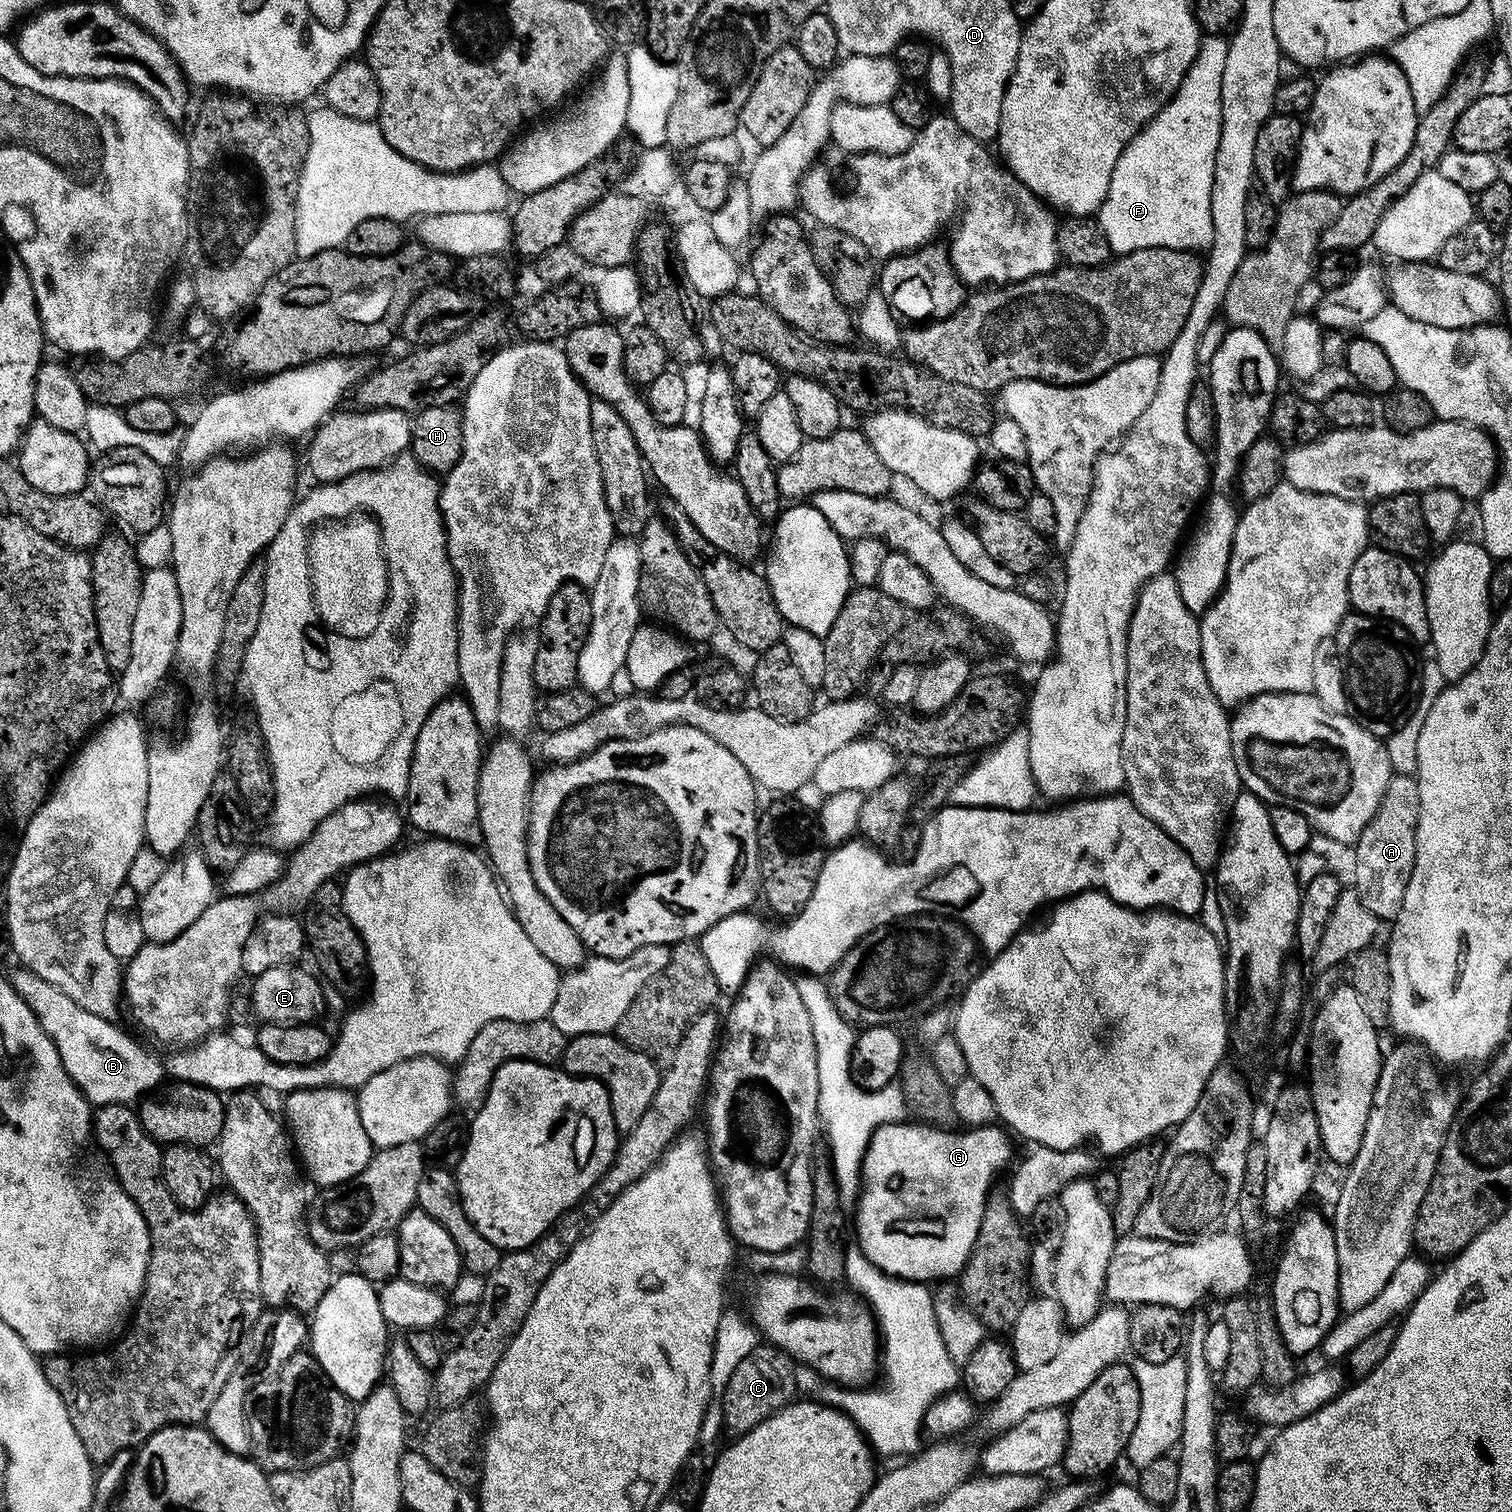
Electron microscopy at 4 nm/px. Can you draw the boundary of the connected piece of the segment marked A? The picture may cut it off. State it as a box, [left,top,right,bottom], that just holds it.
[1352,775,1420,922]

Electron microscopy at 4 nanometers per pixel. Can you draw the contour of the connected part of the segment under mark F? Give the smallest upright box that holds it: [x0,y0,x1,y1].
[1098,35,1228,254]

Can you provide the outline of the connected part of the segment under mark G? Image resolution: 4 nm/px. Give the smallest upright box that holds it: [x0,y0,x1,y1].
[855,1122,1012,1282]

